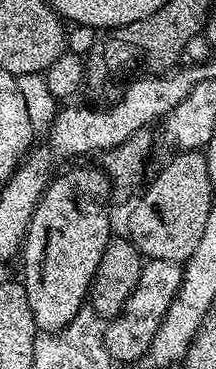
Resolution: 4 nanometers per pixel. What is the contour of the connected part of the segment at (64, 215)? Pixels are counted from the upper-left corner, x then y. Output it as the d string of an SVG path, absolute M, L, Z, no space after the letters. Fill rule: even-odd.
M101 166L74 167L63 175L55 174L46 185L46 190L38 198L37 206L30 218L25 240L20 248L22 257L22 275L20 282L28 293L28 305L32 308L34 326L39 332L49 333L64 329L72 317L87 302L90 294L90 282L94 279L96 269L106 252L112 232L110 232L110 215L102 202L112 192L112 184Z

